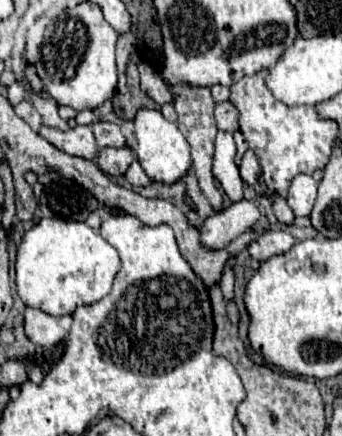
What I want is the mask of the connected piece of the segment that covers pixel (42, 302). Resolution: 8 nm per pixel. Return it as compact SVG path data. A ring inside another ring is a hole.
M42 218L34 224L18 246L16 286L26 306L38 308L52 316L72 314L78 306L98 302L108 294L120 270L116 248L108 244L86 222L66 222L58 218Z

